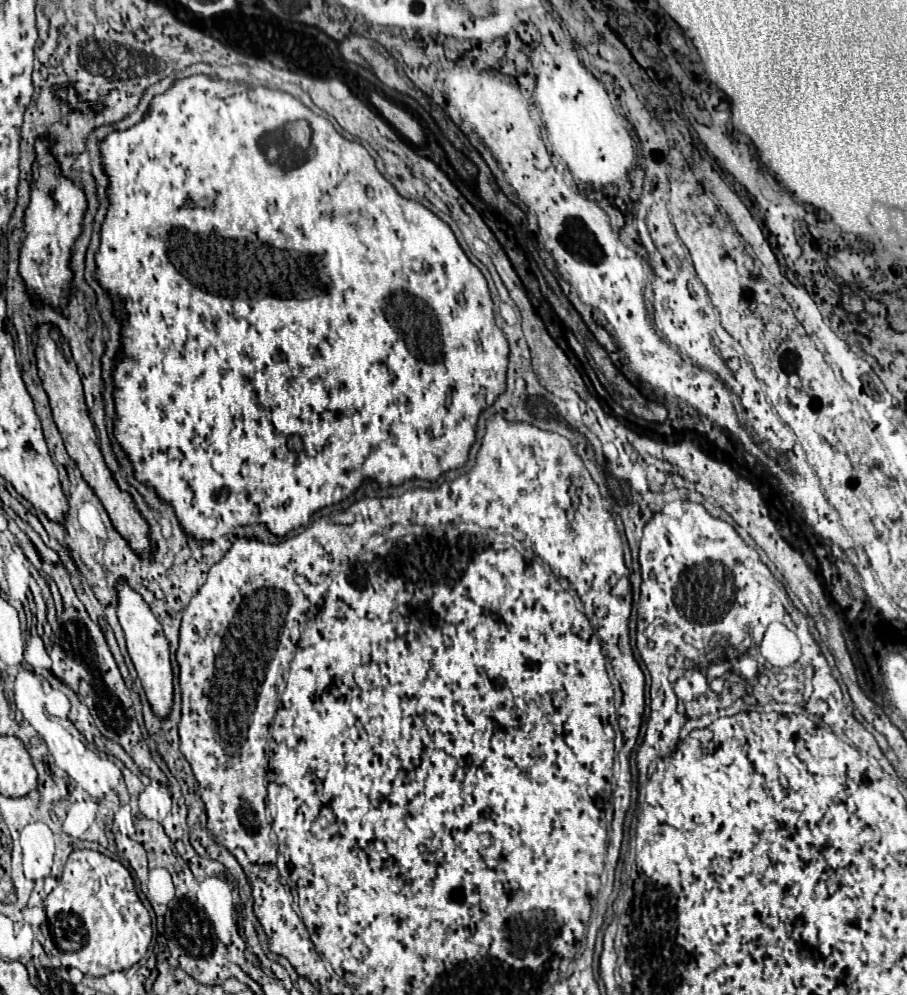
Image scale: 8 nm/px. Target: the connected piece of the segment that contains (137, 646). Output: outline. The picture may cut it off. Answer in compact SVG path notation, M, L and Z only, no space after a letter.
M118 582L118 618L120 618L122 630L126 634L128 654L132 658L132 664L144 686L150 708L158 718L166 720L172 712L172 702L174 702L174 684L172 684L174 674L172 674L172 664L170 664L170 644L162 632L160 622L150 612L148 604L142 600L140 594L130 590L128 584L124 584L124 582Z

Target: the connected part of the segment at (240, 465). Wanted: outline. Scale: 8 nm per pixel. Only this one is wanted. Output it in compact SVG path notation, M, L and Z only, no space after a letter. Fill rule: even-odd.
M190 76L190 78L184 78L184 80L176 82L174 88L170 92L166 92L164 96L154 98L152 106L150 106L150 114L142 124L136 124L126 132L112 132L102 142L104 170L110 178L110 190L108 190L110 210L108 210L108 216L102 224L102 240L100 240L100 250L96 254L96 276L98 276L102 286L114 288L118 294L124 296L126 310L128 310L128 324L126 324L124 334L122 334L124 358L120 360L118 368L114 370L114 382L116 382L116 388L118 388L116 394L114 394L116 414L118 414L116 440L126 450L126 454L128 454L128 458L134 466L136 478L140 482L144 482L146 486L154 486L158 490L158 496L174 506L174 512L176 512L184 532L194 536L196 540L214 542L220 536L228 534L232 528L246 526L246 524L266 524L272 534L284 536L286 532L290 532L294 528L306 526L310 522L310 516L316 510L348 498L360 486L360 482L364 478L376 478L382 486L388 486L388 484L398 486L398 484L402 484L404 480L410 480L410 478L436 480L442 472L460 468L468 460L468 450L470 450L470 446L474 442L474 436L476 436L476 422L478 422L480 412L484 408L488 408L498 398L498 394L504 392L504 386L506 386L508 342L506 342L502 330L494 322L492 300L490 300L486 280L484 280L482 272L466 258L466 254L460 248L460 244L456 242L456 236L450 230L450 226L446 222L442 222L436 214L432 214L428 208L424 208L420 202L402 198L396 192L396 188L376 170L376 164L374 164L372 156L366 152L366 148L358 142L350 142L348 138L342 138L342 134L338 134L338 128L336 128L338 123L334 116L326 117L316 114L306 104L303 103L303 100L298 100L298 97L292 96L292 93L286 94L286 92L280 92L280 90L270 90L270 88L264 88L264 85L252 83L251 86L244 82L230 83L222 82L222 80L212 80L208 76ZM292 438L300 438L300 442L304 446L304 452L306 452L306 462L298 462L298 452L300 450L296 446L290 446Z

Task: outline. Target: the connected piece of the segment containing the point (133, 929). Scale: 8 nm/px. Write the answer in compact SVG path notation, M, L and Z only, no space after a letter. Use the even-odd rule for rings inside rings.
M74 850L68 856L58 886L44 900L44 910L62 966L78 968L82 974L106 976L108 972L132 968L144 958L152 940L152 918L136 894L132 874L118 860L94 850Z

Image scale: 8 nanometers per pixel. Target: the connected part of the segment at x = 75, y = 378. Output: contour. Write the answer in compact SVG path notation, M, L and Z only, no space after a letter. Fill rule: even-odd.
M40 326L38 328L38 344L36 344L36 358L38 358L38 374L42 378L44 390L50 398L50 406L52 406L52 414L54 414L54 422L64 438L66 450L70 454L70 458L78 464L78 470L82 472L82 478L88 482L88 486L94 490L94 494L98 496L98 500L104 504L114 528L120 532L120 536L124 536L124 540L128 540L130 548L142 556L148 558L154 552L154 542L150 538L150 526L148 522L140 516L140 512L136 510L134 498L132 494L128 494L126 490L120 490L112 472L108 470L104 456L100 452L98 446L98 436L96 436L96 428L92 424L92 418L88 416L88 408L84 402L84 390L82 390L82 382L80 376L76 372L76 364L72 360L68 342L62 338L62 334L58 332L58 328L54 326Z

